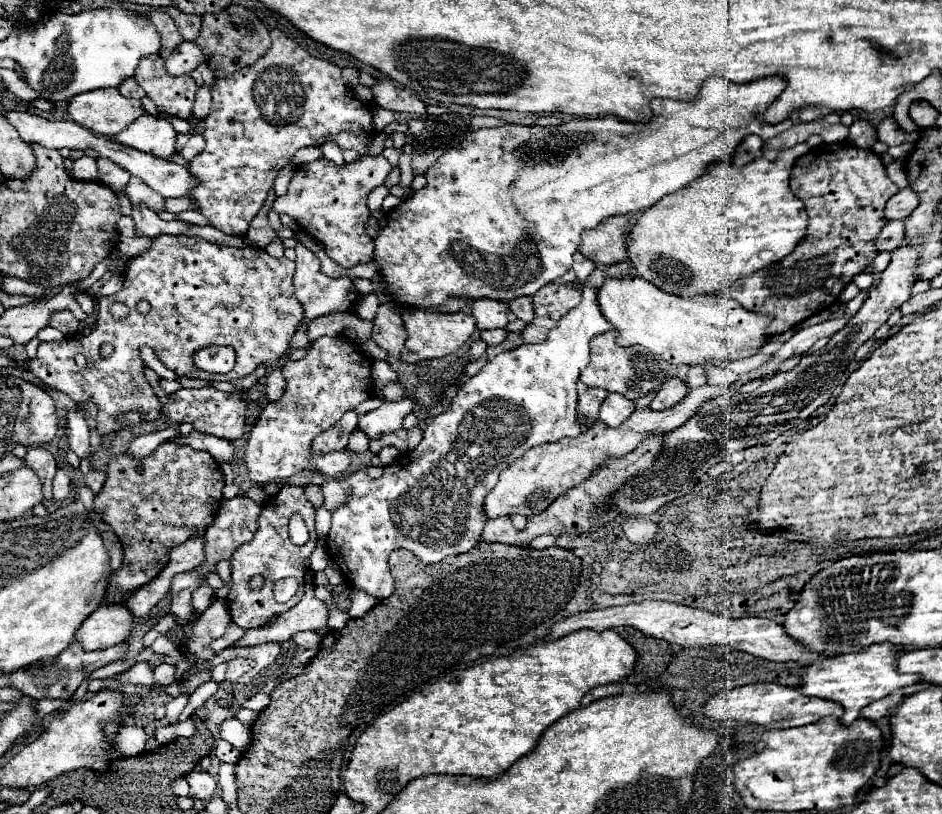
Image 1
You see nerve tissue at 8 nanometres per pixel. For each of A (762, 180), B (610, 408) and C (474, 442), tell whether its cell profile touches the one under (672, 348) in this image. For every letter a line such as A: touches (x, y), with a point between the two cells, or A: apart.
A: touches (669, 292)
B: apart
C: touches (597, 300)

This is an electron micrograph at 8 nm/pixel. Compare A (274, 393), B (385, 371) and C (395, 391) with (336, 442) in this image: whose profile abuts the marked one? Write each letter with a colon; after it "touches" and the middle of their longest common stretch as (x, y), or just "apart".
A: apart
B: apart
C: apart

